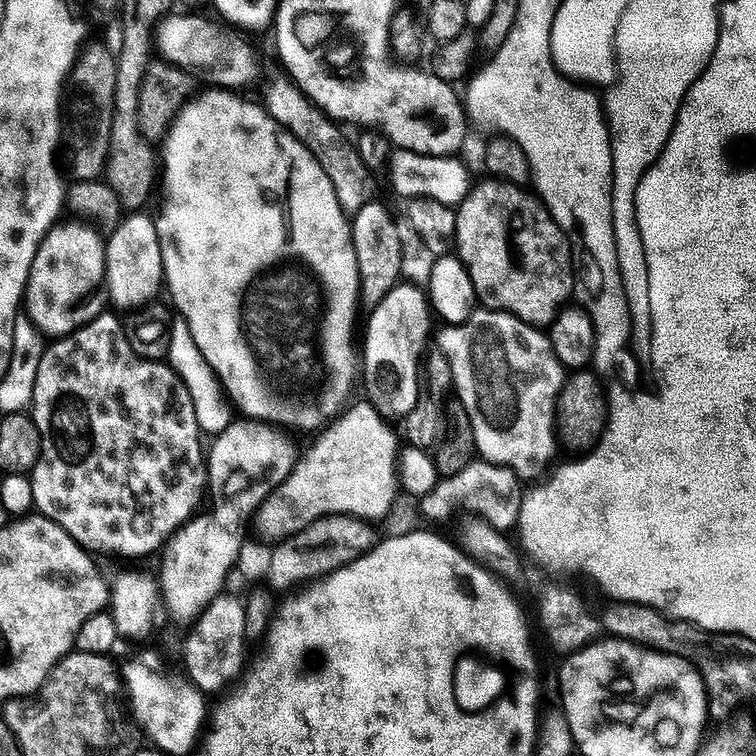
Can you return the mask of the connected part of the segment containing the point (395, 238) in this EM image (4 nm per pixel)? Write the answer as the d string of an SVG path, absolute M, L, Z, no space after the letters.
M376 198L369 199L367 204L351 217L352 241L358 258L360 270L360 294L369 305L374 305L394 287L401 283L400 271L404 268L404 240L400 237L400 228L392 217L392 212Z

